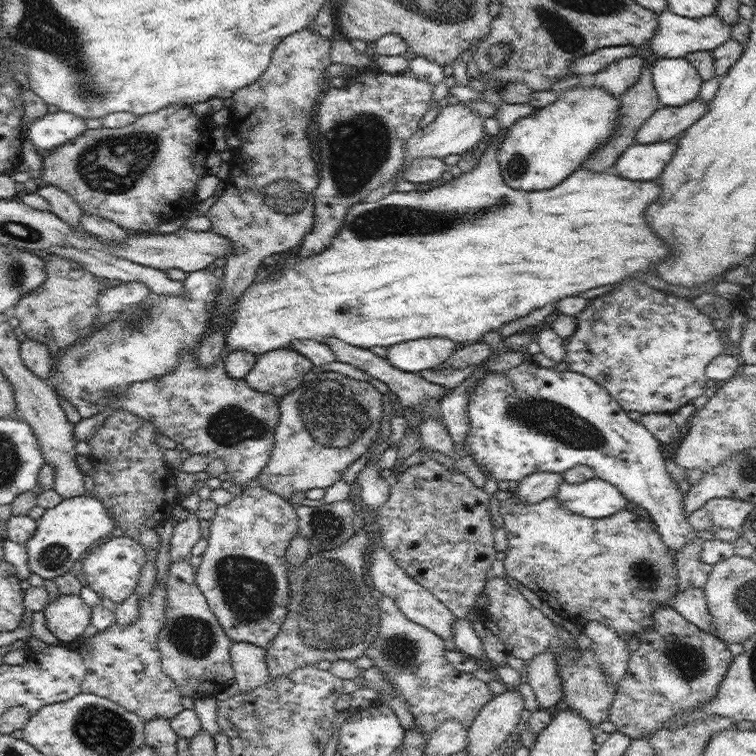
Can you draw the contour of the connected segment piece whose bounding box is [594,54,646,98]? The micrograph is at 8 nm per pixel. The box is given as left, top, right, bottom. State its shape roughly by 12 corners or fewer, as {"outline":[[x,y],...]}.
{"outline":[[637,54],[597,72],[594,84],[620,98],[638,82]]}

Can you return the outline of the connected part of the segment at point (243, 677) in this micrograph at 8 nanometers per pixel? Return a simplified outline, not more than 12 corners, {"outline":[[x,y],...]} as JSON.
{"outline":[[240,641],[230,659],[240,692],[271,680],[266,649]]}

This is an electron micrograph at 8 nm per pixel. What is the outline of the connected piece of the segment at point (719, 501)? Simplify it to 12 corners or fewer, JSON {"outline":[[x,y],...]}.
{"outline":[[713,498],[703,506],[714,528],[741,531],[755,503]]}

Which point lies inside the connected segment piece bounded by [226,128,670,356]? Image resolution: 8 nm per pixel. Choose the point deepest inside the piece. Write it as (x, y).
(400, 269)

